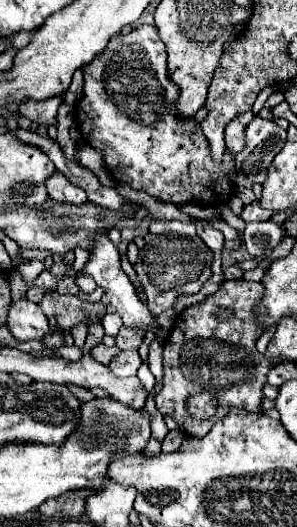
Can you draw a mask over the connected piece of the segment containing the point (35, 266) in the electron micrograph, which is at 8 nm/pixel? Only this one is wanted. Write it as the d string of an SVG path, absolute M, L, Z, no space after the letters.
M26 260L16 267L18 273L26 283L32 283L44 270L44 263L41 261Z

